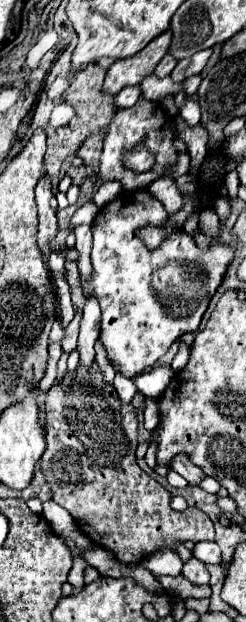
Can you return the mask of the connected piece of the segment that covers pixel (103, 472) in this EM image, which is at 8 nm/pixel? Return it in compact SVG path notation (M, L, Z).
M93 364L91 370L75 370L73 376L65 376L61 384L53 384L47 392L47 448L39 460L47 484L53 492L53 500L65 508L89 536L93 544L99 544L115 554L123 564L139 564L151 552L163 546L175 548L181 542L201 542L215 540L213 522L199 510L175 512L169 508L171 494L147 476L135 460L137 446L137 418L131 406L121 406L113 386L103 382L99 366Z

